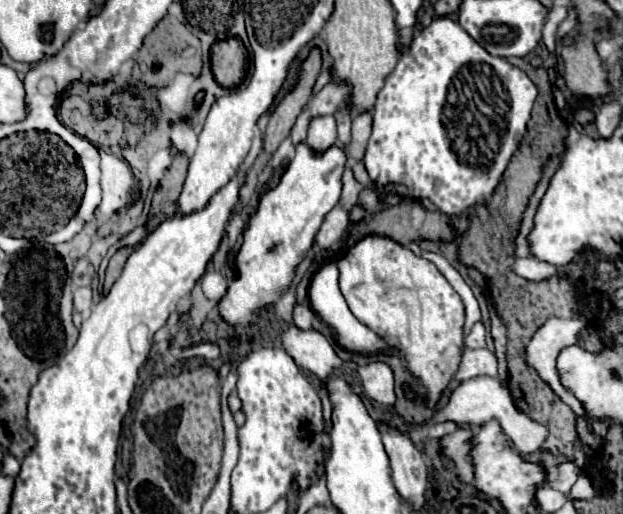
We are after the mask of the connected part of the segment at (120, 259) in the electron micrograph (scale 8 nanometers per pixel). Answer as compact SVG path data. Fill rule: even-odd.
M124 248L124 250L118 250L114 256L112 256L112 260L110 260L110 264L108 264L108 270L106 270L106 280L104 280L104 294L112 288L112 284L118 280L118 276L122 274L122 268L124 268L124 264L126 264L126 260L128 260L128 256L132 254L132 248Z

